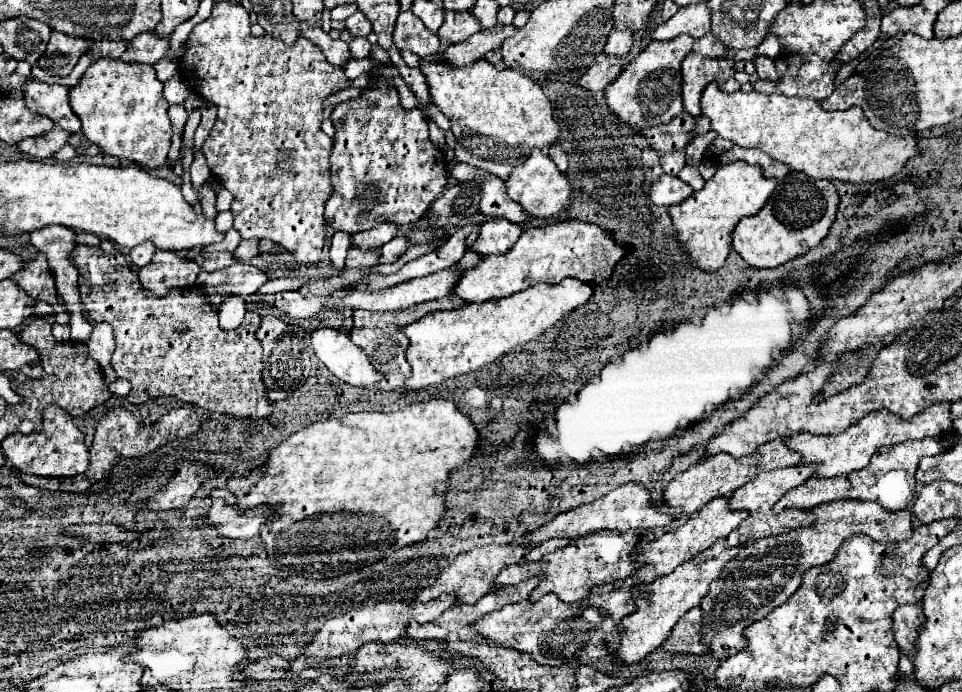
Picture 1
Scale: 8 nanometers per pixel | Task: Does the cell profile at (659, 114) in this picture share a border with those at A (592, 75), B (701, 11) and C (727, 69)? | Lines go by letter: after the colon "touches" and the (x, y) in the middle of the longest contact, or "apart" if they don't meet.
A: touches (615, 78)
B: touches (681, 34)
C: touches (681, 79)

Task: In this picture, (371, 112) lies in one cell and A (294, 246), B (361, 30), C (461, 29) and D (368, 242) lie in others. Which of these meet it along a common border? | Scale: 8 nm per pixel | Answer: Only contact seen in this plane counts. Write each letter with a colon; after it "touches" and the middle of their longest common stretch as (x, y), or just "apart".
A: touches (330, 184)
B: apart
C: apart
D: touches (375, 226)

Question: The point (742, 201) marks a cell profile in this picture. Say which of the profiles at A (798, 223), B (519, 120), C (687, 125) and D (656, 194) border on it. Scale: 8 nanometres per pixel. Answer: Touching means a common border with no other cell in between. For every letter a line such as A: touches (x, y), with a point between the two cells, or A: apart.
A: touches (750, 215)
B: apart
C: apart
D: touches (681, 202)

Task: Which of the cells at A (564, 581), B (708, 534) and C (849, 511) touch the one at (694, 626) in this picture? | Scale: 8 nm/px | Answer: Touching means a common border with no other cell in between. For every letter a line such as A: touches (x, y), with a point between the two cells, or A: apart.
A: apart
B: apart
C: touches (701, 630)

